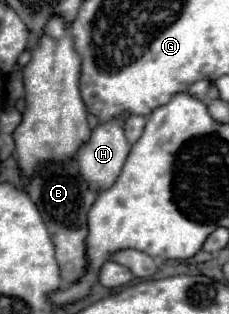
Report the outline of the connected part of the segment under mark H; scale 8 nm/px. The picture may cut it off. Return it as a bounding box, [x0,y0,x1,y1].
[78,118,130,190]

